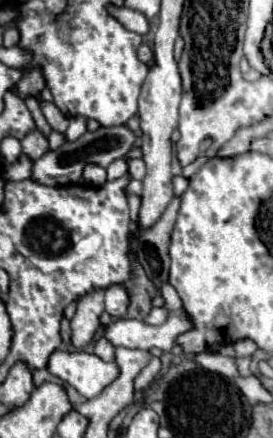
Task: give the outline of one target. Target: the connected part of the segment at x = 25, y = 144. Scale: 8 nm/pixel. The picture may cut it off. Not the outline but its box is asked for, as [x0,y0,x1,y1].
[21,130,49,160]

